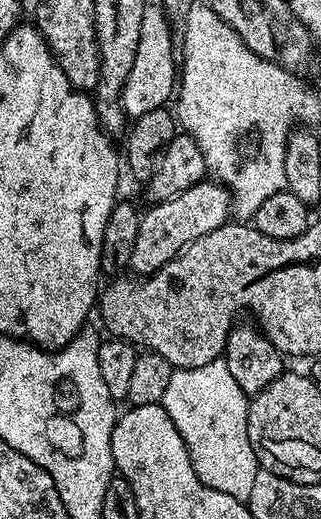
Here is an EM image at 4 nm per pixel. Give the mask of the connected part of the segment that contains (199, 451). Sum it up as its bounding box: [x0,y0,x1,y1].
[171,358,260,501]

